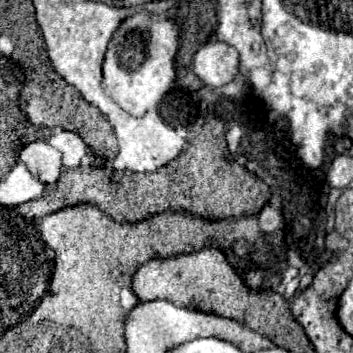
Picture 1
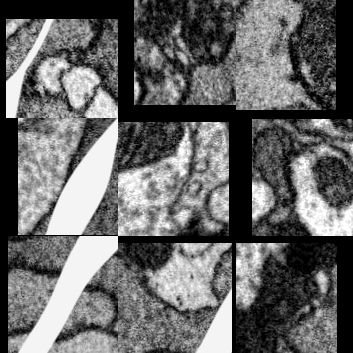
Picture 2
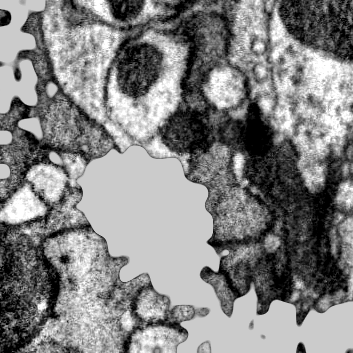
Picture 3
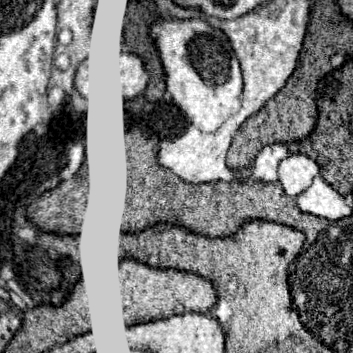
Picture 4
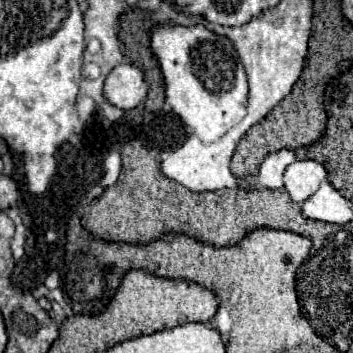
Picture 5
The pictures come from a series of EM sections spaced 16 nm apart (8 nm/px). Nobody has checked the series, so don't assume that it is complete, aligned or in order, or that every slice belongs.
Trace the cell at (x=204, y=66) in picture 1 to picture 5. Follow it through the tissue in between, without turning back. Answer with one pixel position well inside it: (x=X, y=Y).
(x=125, y=88)

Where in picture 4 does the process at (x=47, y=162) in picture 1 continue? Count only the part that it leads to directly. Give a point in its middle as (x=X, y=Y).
(x=295, y=174)

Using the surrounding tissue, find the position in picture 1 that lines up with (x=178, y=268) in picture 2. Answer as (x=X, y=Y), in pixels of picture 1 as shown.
(x=151, y=129)

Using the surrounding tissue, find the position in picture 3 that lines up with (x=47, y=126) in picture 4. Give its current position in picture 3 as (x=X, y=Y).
(x=272, y=136)

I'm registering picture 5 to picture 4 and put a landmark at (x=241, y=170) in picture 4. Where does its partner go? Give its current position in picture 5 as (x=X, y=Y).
(x=246, y=178)

